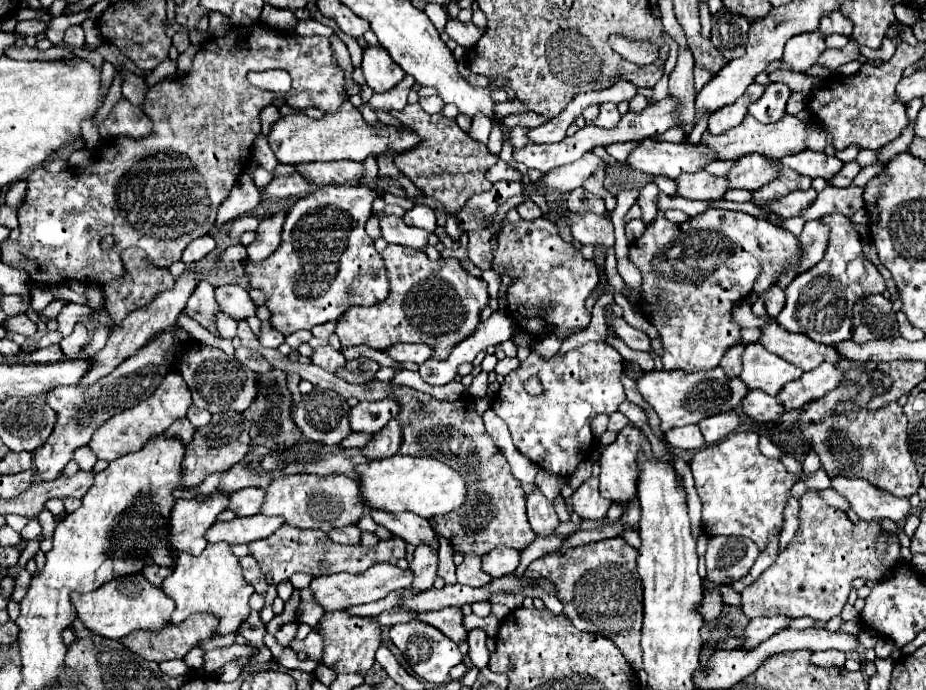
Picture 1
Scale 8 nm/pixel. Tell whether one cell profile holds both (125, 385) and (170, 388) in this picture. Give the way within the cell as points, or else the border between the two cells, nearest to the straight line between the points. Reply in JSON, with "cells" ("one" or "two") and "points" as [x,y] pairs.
{"cells":"two","points":[[88,445],[94,432],[102,424],[110,420],[111,417],[128,408],[133,408],[142,400],[147,400],[152,396],[169,372]]}

